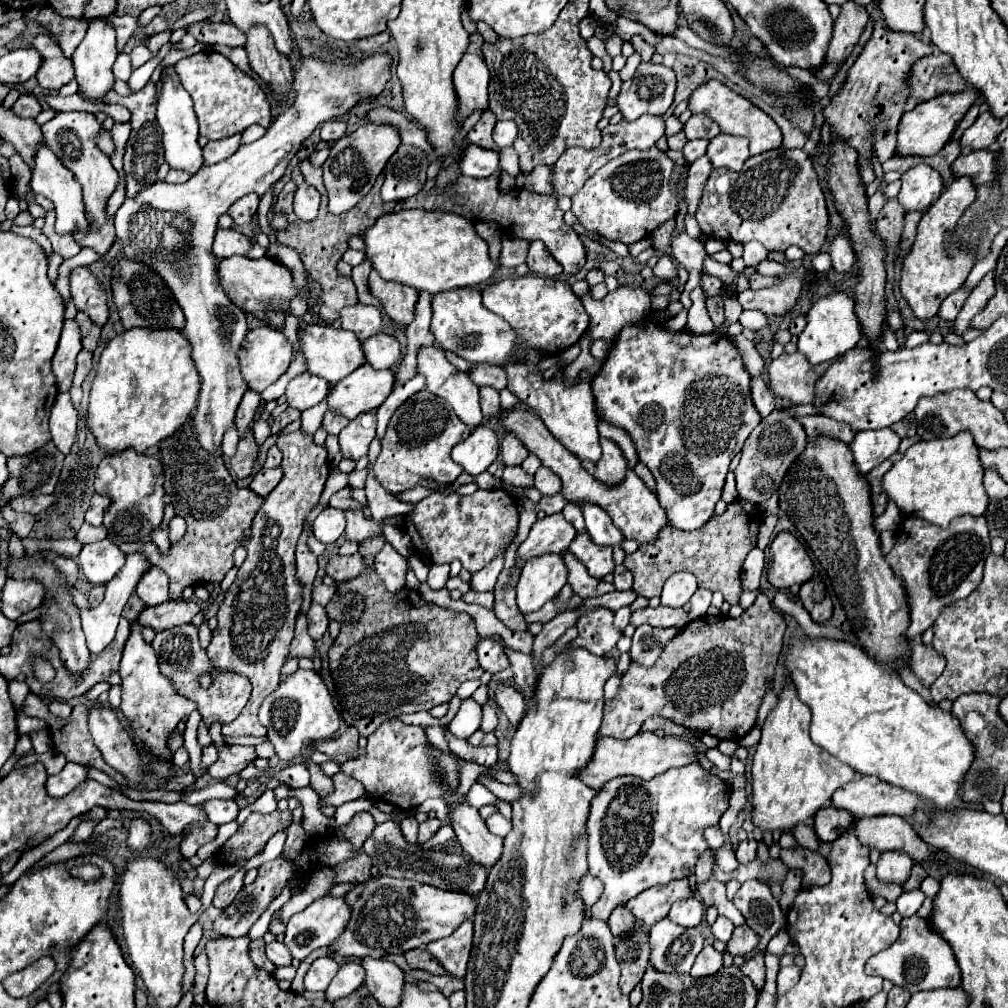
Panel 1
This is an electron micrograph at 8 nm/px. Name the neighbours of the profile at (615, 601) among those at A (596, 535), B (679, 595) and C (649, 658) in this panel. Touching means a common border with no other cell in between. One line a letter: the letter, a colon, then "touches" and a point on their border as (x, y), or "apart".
A: apart
B: apart
C: apart

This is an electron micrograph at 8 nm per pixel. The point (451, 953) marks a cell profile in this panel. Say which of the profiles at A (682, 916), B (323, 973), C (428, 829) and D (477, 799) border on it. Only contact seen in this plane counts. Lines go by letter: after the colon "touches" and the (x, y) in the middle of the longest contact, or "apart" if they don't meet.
A: apart
B: apart
C: apart
D: apart

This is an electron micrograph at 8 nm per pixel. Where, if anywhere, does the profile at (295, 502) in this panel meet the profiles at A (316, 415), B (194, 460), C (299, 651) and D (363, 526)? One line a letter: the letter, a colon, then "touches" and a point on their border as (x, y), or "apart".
A: touches (306, 432)
B: touches (252, 522)
C: touches (293, 634)
D: apart

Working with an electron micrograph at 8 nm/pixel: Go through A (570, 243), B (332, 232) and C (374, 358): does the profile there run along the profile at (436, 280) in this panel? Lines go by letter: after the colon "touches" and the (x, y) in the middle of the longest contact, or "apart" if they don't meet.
A: touches (441, 209)
B: touches (376, 221)
C: apart

